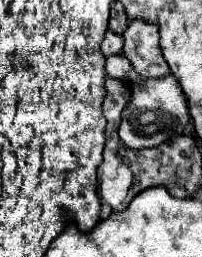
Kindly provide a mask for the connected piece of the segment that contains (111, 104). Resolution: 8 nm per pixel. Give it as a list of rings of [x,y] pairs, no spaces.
[[[107,78],[105,82],[107,88],[107,96],[103,102],[103,114],[107,118],[107,128],[105,128],[105,136],[107,140],[115,140],[117,136],[117,128],[121,122],[121,112],[129,100],[129,84],[123,80],[115,80],[115,78]]]

